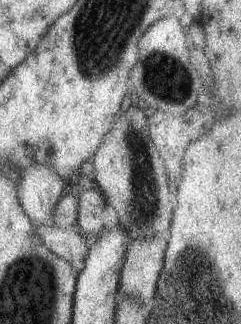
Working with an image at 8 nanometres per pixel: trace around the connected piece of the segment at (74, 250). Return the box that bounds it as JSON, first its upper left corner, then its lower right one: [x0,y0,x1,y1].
[33,226,88,263]

